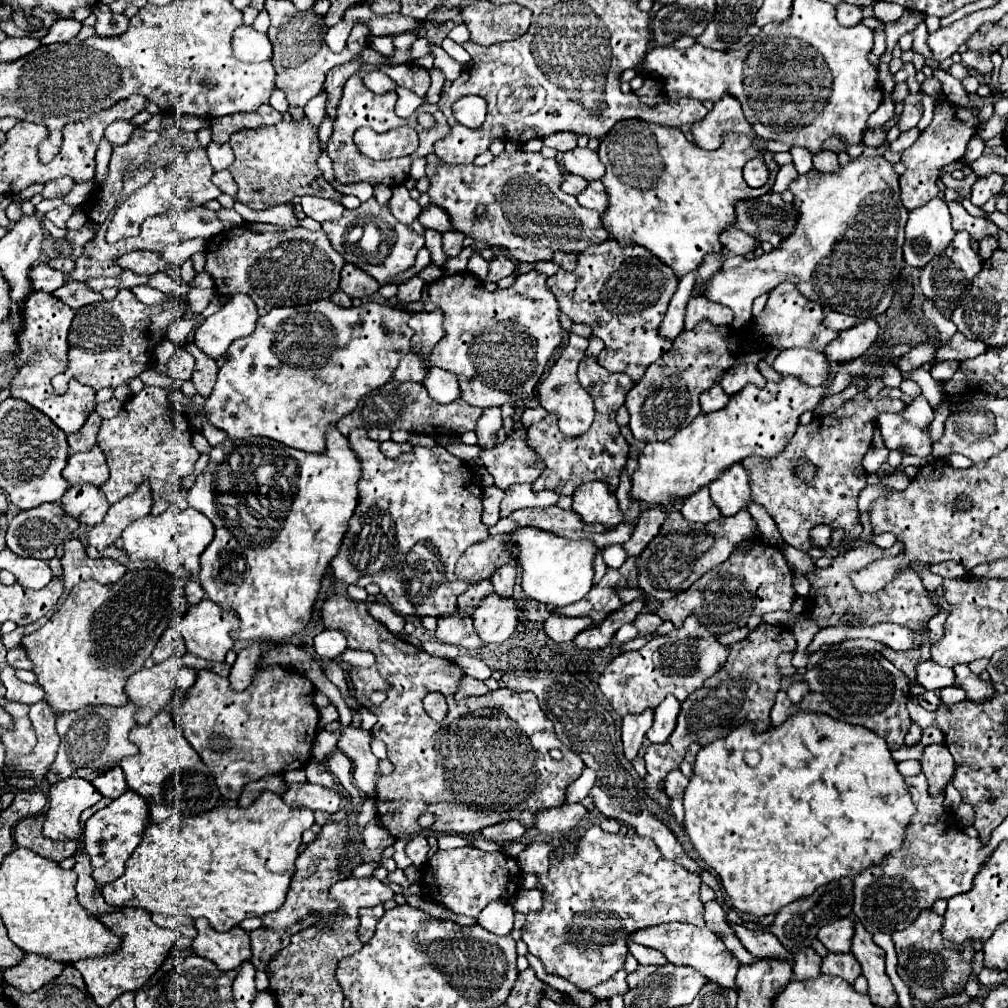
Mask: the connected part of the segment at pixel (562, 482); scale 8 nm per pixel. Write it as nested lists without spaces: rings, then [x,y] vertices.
[[[584,358],[578,370],[580,384],[584,384],[586,392],[592,396],[596,404],[596,416],[587,432],[582,436],[564,436],[558,426],[556,418],[548,414],[542,422],[528,428],[526,442],[538,452],[538,456],[546,462],[546,470],[536,482],[534,490],[554,490],[558,494],[572,494],[582,482],[588,480],[602,480],[612,486],[612,492],[618,486],[618,478],[624,470],[624,462],[628,458],[628,442],[620,434],[616,423],[616,410],[624,404],[626,394],[634,386],[634,382],[626,374],[612,374],[606,372],[594,358]]]

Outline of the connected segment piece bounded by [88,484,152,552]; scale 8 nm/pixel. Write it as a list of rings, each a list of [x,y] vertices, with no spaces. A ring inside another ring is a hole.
[[[140,484],[134,494],[124,496],[118,504],[112,504],[100,524],[90,528],[88,544],[102,552],[110,544],[114,544],[116,538],[120,538],[120,534],[124,532],[124,528],[130,522],[134,522],[142,516],[148,516],[150,508],[152,508],[150,488],[148,488],[148,484]]]

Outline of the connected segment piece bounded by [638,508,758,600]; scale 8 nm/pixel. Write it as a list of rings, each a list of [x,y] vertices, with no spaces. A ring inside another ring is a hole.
[[[742,508],[734,516],[724,516],[722,520],[714,520],[710,524],[688,522],[678,510],[670,510],[660,532],[640,554],[638,586],[656,600],[668,600],[674,594],[690,588],[708,570],[728,560],[728,556],[740,546],[740,542],[756,536],[756,532],[758,524],[746,508]]]

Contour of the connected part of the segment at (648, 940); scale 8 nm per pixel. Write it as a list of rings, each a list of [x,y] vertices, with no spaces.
[[[680,922],[660,924],[660,926],[652,926],[652,928],[634,932],[634,936],[630,936],[630,940],[636,944],[642,944],[642,946],[660,950],[672,964],[690,966],[690,968],[702,972],[710,982],[716,982],[724,988],[736,988],[738,960],[730,954],[730,950],[722,944],[722,940],[716,938],[716,934],[712,930],[708,930],[706,926],[700,928],[694,924],[680,924]]]

